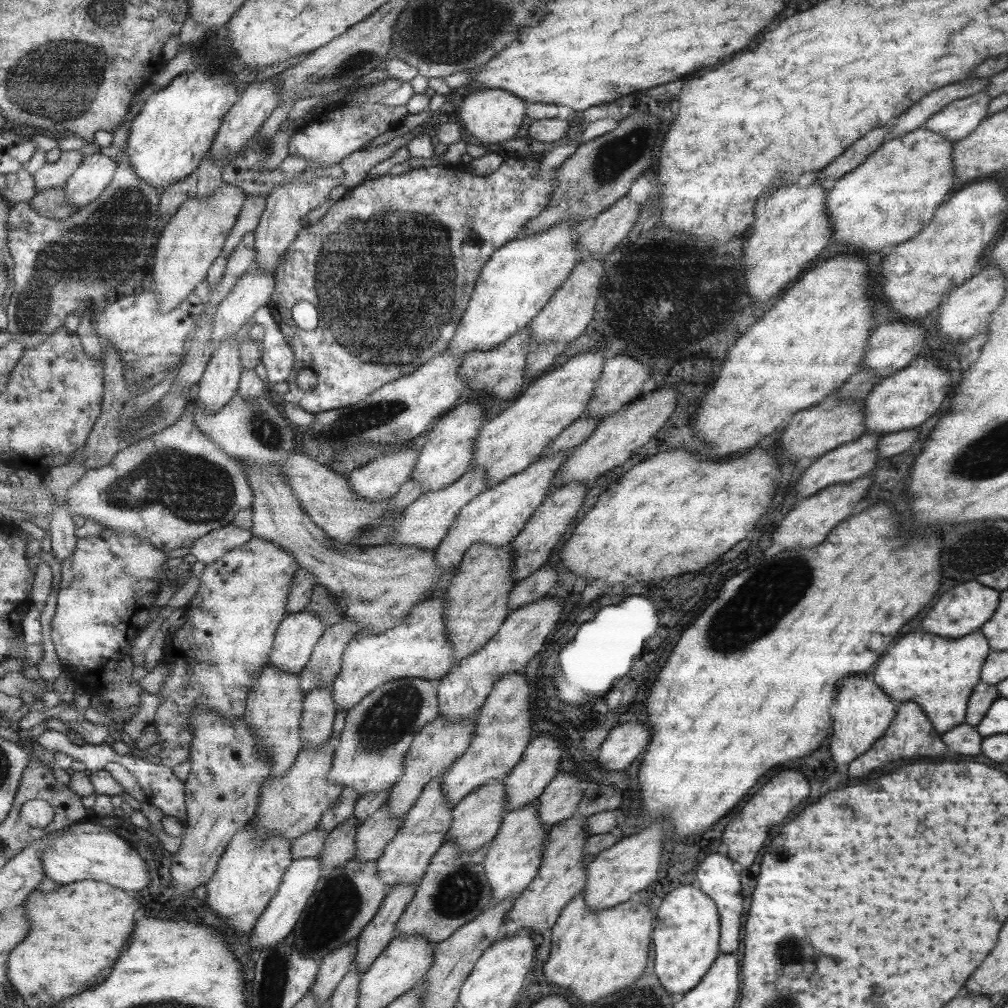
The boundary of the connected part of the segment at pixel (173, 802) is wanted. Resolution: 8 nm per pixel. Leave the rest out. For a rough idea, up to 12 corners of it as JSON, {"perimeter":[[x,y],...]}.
{"perimeter":[[118,754],[147,802],[183,824],[185,783],[172,768]]}

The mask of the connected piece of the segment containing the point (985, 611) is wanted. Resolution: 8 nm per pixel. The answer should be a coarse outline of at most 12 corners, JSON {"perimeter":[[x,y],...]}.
{"perimeter":[[964,582],[924,618],[926,632],[962,638],[999,609],[1001,592]]}

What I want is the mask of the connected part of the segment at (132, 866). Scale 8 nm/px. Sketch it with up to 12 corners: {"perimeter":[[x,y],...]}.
{"perimeter":[[80,822],[44,849],[62,885],[98,880],[134,892],[148,870],[104,825]]}

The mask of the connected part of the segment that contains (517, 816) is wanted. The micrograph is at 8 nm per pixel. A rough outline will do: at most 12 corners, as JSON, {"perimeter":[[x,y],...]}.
{"perimeter":[[538,801],[507,812],[484,847],[491,906],[539,874],[550,831]]}

